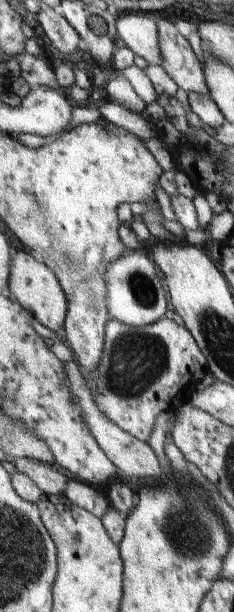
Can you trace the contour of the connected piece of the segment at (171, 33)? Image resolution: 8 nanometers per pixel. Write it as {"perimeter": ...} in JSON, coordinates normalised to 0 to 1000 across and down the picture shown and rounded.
{"perimeter":[[[679,31],[675,47],[701,113],[782,147],[885,154],[902,160],[863,101],[825,85],[816,69],[756,49],[731,33]]]}

